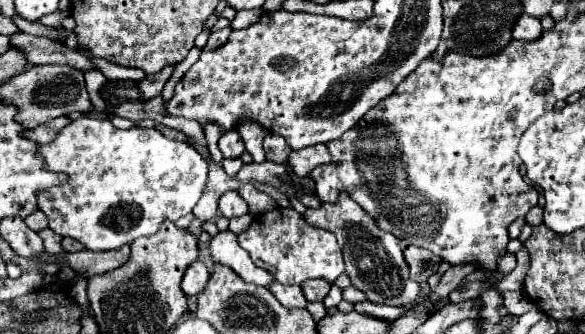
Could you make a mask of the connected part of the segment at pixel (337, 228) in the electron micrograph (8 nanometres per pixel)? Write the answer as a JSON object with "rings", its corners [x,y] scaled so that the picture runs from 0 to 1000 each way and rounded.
{"rings":[[[581,581],[571,611],[550,611],[544,629],[523,629],[523,665],[533,665],[540,683],[564,689],[588,760],[591,820],[602,838],[602,856],[626,880],[626,898],[660,916],[708,916],[718,892],[718,850],[701,838],[701,802],[694,796],[680,713],[667,695],[646,683],[646,665],[595,581]]]}

